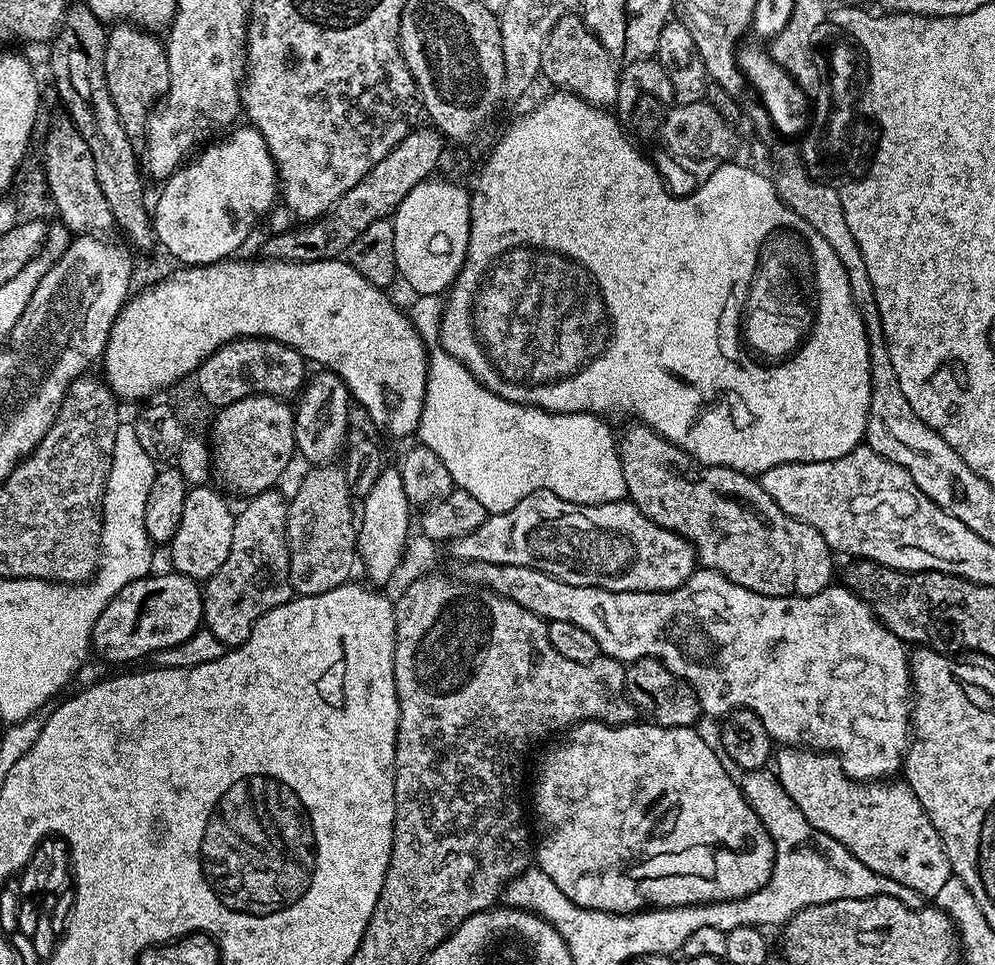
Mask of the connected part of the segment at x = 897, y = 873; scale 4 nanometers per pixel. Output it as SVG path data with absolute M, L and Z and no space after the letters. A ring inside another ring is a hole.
M791 746L781 747L779 751L774 756L778 782L794 806L802 810L810 826L842 842L870 870L902 882L902 886L920 896L936 897L938 890L953 876L952 867L938 830L934 830L926 810L907 783L852 780L831 752Z

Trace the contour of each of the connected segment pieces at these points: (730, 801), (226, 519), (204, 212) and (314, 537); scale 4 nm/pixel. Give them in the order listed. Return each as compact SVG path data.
M592 720L589 722L579 722L573 724L563 733L564 741L556 744L544 756L544 765L540 768L540 773L536 776L536 824L534 820L534 828L540 831L540 841L537 839L534 844L534 864L541 872L546 874L546 878L550 878L550 882L554 882L554 886L558 886L558 890L562 890L562 894L566 894L566 898L570 898L570 902L574 902L583 908L590 910L598 910L599 912L643 912L649 906L652 908L681 908L687 904L715 904L718 900L737 900L743 896L754 894L754 890L758 890L766 884L772 873L774 866L774 842L770 838L770 834L764 829L763 822L758 818L758 814L748 805L748 799L741 792L739 783L730 773L724 769L725 761L722 759L721 753L715 748L712 749L702 737L696 733L695 727L690 728L667 728L661 724L653 724L651 722L633 722L630 724L604 724L600 720Z
M189 487L186 494L186 507L182 510L182 522L178 524L178 534L174 536L170 545L172 551L171 567L181 576L188 576L197 582L207 582L212 575L226 562L226 554L230 554L230 542L234 534L234 512L228 509L228 504L212 488Z
M233 127L227 134L221 135L219 139L212 142L217 142L217 144L209 143L203 149L205 152L197 160L189 159L167 180L163 181L161 188L164 189L161 190L160 197L156 200L156 208L154 204L152 227L159 247L161 249L164 247L174 259L181 260L179 262L181 265L217 264L220 260L235 257L239 253L236 251L247 242L252 227L259 220L261 223L272 209L277 207L278 177L270 150L257 128L240 127Z
M339 463L318 464L307 469L309 472L300 480L300 485L296 488L292 500L287 501L288 505L288 553L291 554L290 560L290 579L292 580L292 591L296 596L313 596L314 594L326 594L326 590L334 590L338 586L349 583L353 579L352 571L358 568L358 516L352 513L352 500L354 493L352 486L348 482L348 473Z

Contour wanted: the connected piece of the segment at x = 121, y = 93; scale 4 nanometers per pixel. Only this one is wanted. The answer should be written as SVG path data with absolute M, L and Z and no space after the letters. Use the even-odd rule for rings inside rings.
M120 22L116 29L108 32L106 42L107 86L114 106L118 106L118 118L126 126L126 134L134 142L145 135L148 126L148 113L161 98L167 96L170 86L170 66L168 50L163 39L151 31L145 30L131 22Z

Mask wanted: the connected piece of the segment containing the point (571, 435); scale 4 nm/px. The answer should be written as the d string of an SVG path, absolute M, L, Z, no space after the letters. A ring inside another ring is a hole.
M417 295L414 300L410 319L428 347L428 381L418 429L419 443L442 458L459 491L474 494L489 514L510 510L518 506L522 498L535 492L553 492L558 498L575 504L609 504L627 497L618 440L615 435L612 437L612 428L604 421L607 419L595 412L547 412L529 404L515 404L494 394L474 378L466 365L440 345L440 319L444 317L445 297Z

